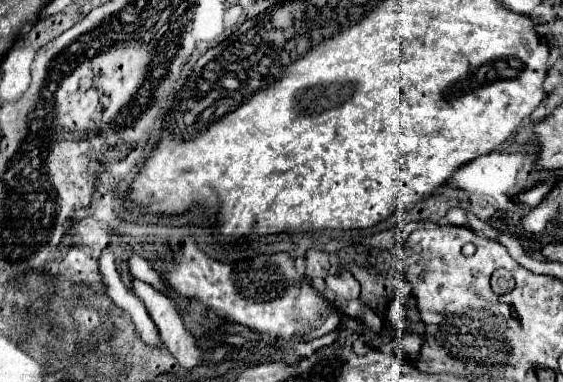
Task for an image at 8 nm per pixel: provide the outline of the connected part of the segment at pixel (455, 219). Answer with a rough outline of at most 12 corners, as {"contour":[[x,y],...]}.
{"contour":[[448,209],[440,223],[468,227],[464,211]]}

